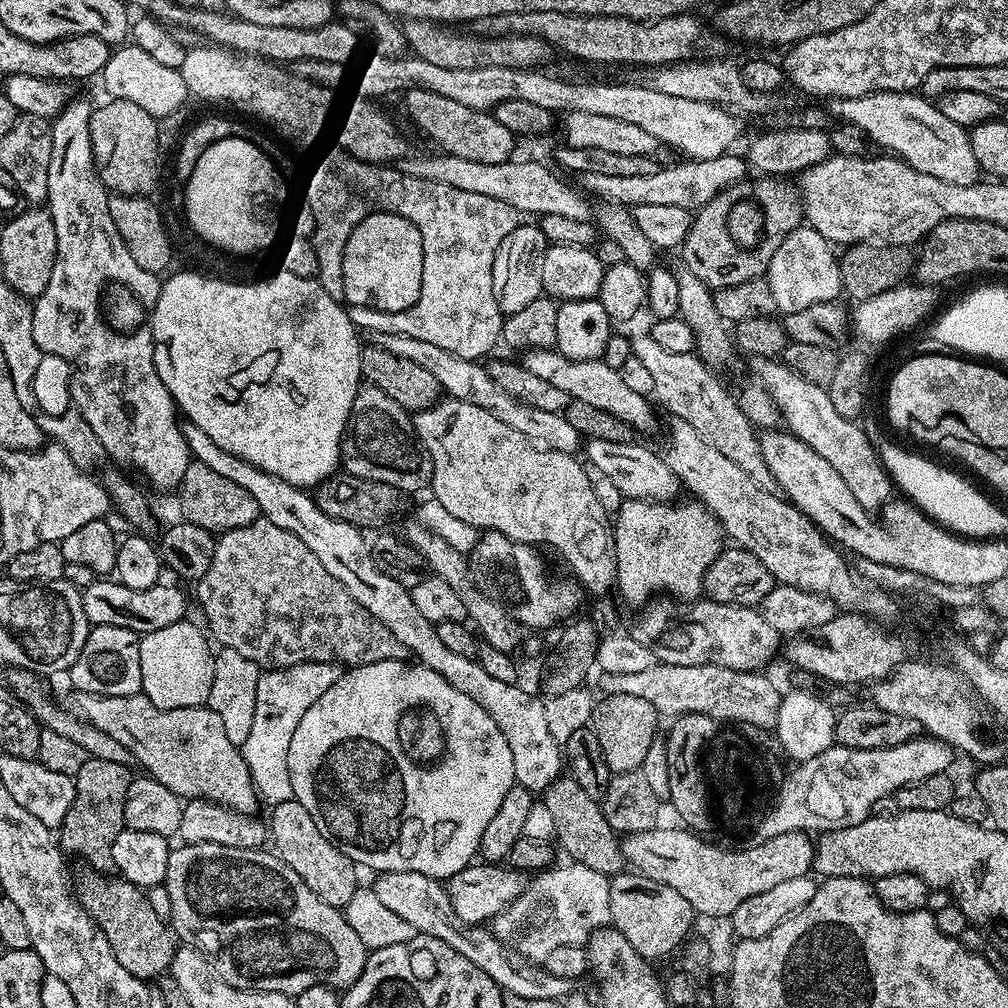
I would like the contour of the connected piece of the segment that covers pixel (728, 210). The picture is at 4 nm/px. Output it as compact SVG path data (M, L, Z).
M771 176L743 180L728 187L711 199L691 221L687 238L680 248L680 255L698 279L713 290L738 285L739 282L759 279L767 273L770 258L786 236L798 228L803 221L803 201L799 189L788 180Z

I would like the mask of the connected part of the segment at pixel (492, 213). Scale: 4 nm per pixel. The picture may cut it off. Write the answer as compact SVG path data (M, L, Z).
M430 181L424 184L424 188L420 188L420 192L416 192L416 196L408 196L408 200L404 200L404 212L408 212L408 219L412 220L424 235L424 286L421 290L420 300L409 309L412 313L412 320L420 320L420 324L416 324L416 328L420 328L420 332L424 332L424 336L436 336L436 340L432 340L431 343L433 346L442 346L442 350L450 350L450 354L461 356L467 360L479 361L484 358L480 356L486 355L496 343L499 345L502 340L501 332L506 316L500 312L499 300L494 292L494 260L503 240L518 225L516 209L508 212L511 206L508 205L504 208L505 205L506 202L498 202L498 198L486 198L486 194L469 194L467 190L458 190L454 186Z

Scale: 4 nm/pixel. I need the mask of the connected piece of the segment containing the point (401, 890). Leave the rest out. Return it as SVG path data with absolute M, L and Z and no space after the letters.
M417 871L384 872L375 877L372 889L394 914L399 914L419 935L441 939L486 973L507 995L522 998L560 1000L570 992L569 981L550 974L539 963L530 961L501 942L485 925L466 925L456 914L449 889L436 877Z

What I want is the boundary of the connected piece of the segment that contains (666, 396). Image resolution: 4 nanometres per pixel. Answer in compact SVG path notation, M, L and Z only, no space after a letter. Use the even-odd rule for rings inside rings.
M651 334L631 337L632 355L637 356L643 365L650 370L654 378L654 396L671 417L682 422L690 422L710 446L714 446L721 454L726 454L734 466L742 466L746 474L755 484L768 486L773 483L770 470L762 458L758 432L739 408L737 397L724 389L717 373L700 360L696 352L673 354L654 342Z

